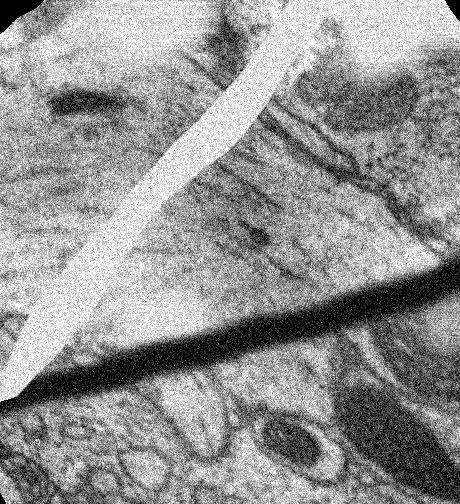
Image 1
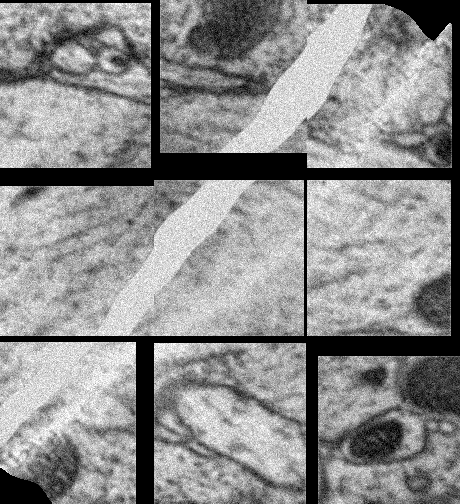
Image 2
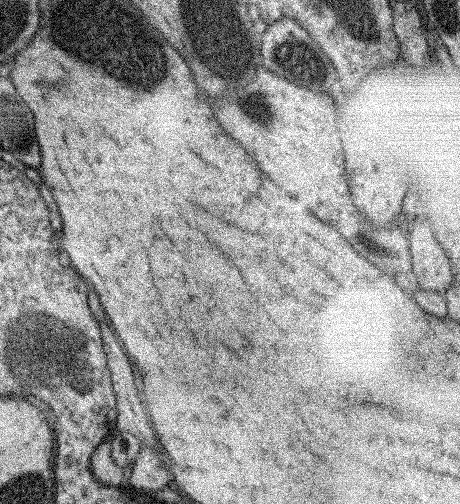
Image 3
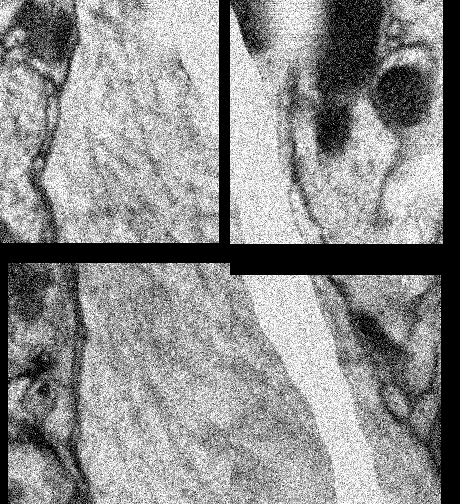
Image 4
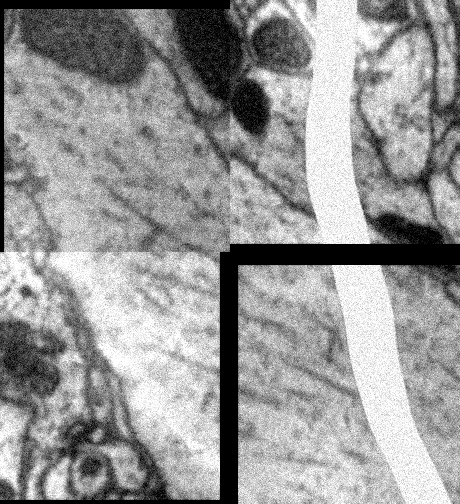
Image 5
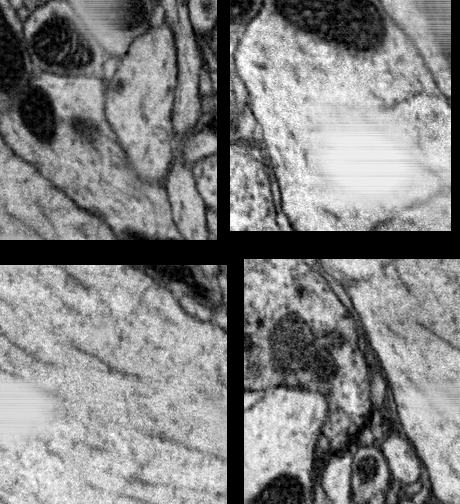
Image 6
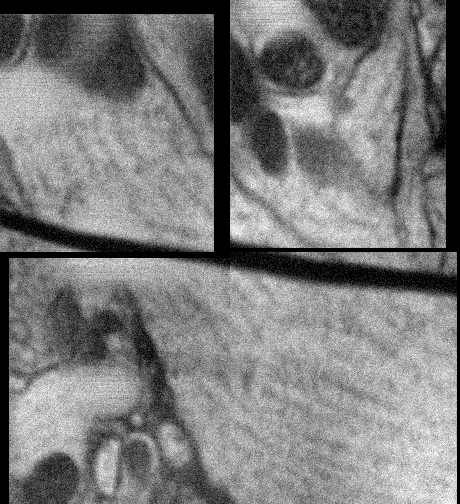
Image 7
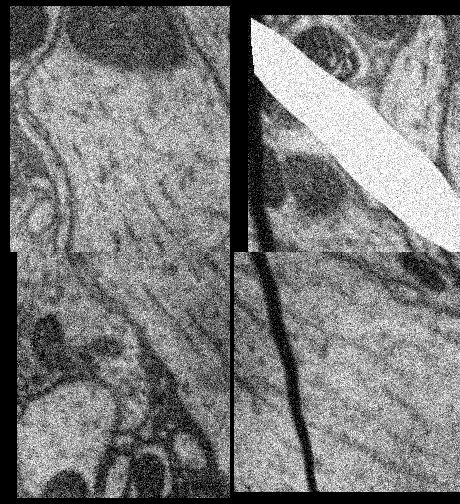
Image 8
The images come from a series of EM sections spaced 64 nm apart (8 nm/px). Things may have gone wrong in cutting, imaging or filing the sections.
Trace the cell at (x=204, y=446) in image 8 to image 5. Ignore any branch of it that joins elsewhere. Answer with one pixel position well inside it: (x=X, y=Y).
(x=130, y=475)

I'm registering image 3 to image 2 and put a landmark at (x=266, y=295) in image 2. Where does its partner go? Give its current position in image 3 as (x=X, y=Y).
(x=241, y=220)

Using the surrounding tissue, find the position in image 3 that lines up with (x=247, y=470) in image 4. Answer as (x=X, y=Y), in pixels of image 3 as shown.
(x=365, y=397)

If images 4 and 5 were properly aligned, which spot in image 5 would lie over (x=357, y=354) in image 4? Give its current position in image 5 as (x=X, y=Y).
(x=407, y=272)

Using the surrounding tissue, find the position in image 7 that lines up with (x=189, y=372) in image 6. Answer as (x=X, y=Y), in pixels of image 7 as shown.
(x=424, y=334)

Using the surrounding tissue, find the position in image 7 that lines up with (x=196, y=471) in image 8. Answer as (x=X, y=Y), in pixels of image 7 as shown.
(x=185, y=462)

